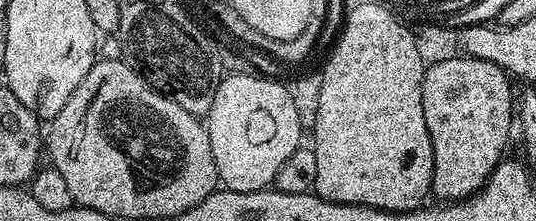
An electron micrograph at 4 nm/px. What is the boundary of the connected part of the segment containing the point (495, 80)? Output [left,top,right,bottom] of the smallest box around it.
[422,55,516,203]

